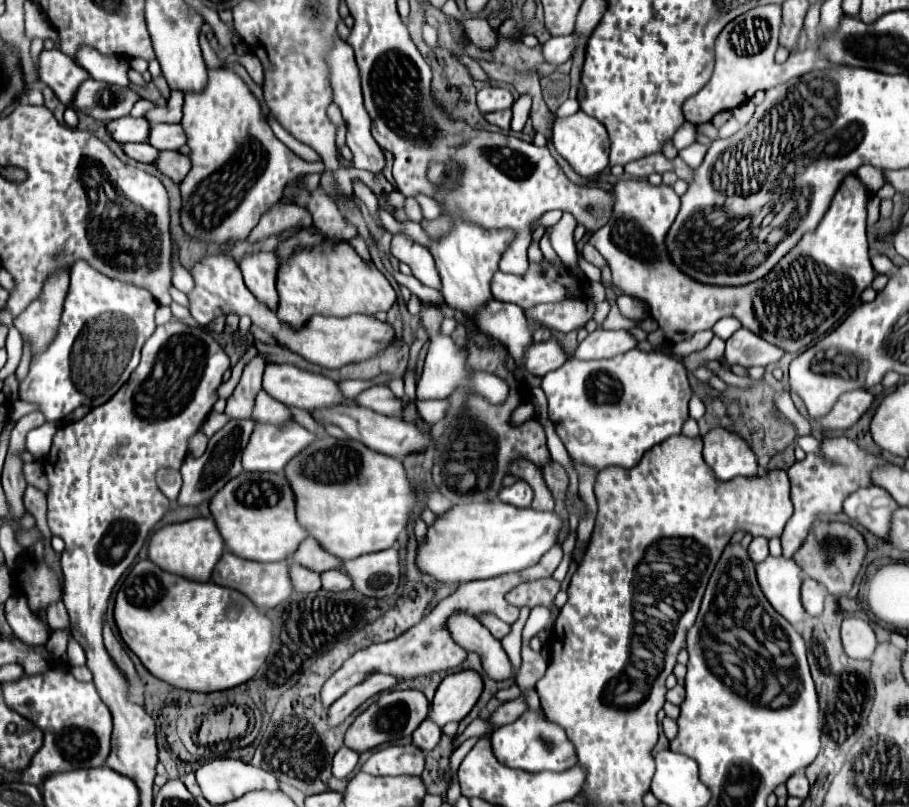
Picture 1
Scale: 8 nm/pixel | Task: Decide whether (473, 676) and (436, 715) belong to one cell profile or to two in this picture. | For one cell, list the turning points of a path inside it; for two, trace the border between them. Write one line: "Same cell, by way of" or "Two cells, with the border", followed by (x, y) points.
Same cell, by way of (454, 695)

